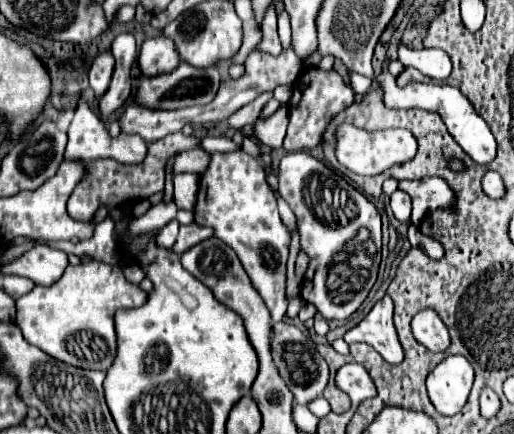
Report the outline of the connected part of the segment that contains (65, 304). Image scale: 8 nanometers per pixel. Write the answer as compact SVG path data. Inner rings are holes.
M90 260L78 266L70 264L56 284L48 288L36 286L30 294L18 298L16 324L30 344L48 352L56 360L88 370L108 370L116 358L114 312L144 302L146 292L136 284L126 282L118 268Z

